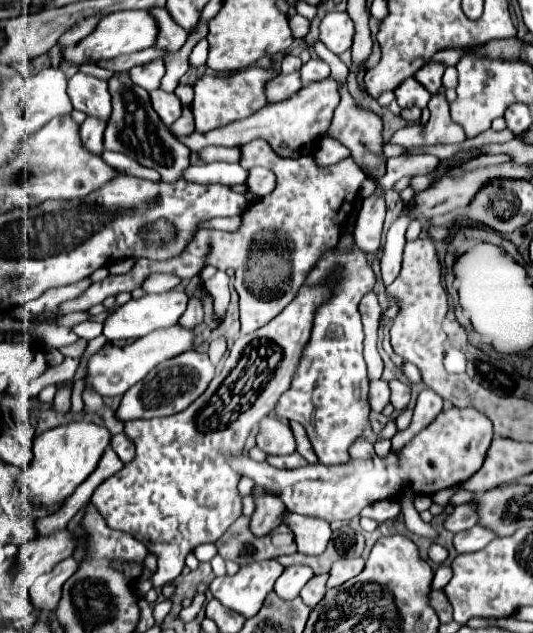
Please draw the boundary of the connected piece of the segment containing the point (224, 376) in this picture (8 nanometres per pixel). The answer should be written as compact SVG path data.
M328 283L316 287L304 285L298 297L294 297L294 301L290 301L280 315L258 331L236 339L220 375L212 379L208 389L188 409L170 417L126 423L124 433L134 441L136 457L118 473L100 483L90 501L112 529L138 537L148 551L158 555L158 571L150 579L156 589L170 585L180 575L184 559L190 551L194 551L194 547L214 543L242 515L242 497L238 497L236 489L240 477L226 465L224 455L242 451L252 427L274 409L278 397L284 393L284 389L288 389L290 375L294 373L294 365L298 365L298 357L302 353L302 345L306 345L306 337L310 337L314 305L320 305L326 301L326 297L330 297Z

